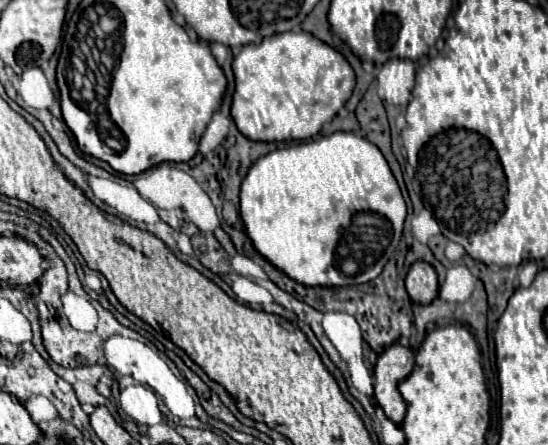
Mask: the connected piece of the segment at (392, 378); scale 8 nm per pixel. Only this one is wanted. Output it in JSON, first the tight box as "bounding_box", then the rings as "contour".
{"bounding_box":[374,342,414,424],"contour":[[[396,342],[382,352],[374,368],[374,396],[386,416],[396,424],[406,416],[406,404],[398,392],[398,384],[414,370],[414,366],[414,350]]]}

